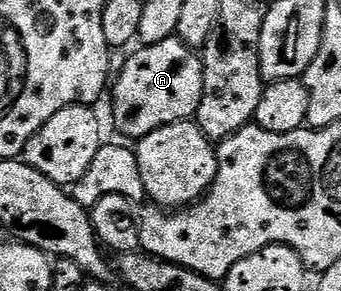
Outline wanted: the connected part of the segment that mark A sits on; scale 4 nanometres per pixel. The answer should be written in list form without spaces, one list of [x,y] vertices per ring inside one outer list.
[[[177,36],[155,45],[142,45],[139,50],[127,59],[118,82],[113,82],[114,98],[110,101],[115,127],[131,139],[148,135],[168,123],[191,120],[198,112],[204,91],[201,56]]]

